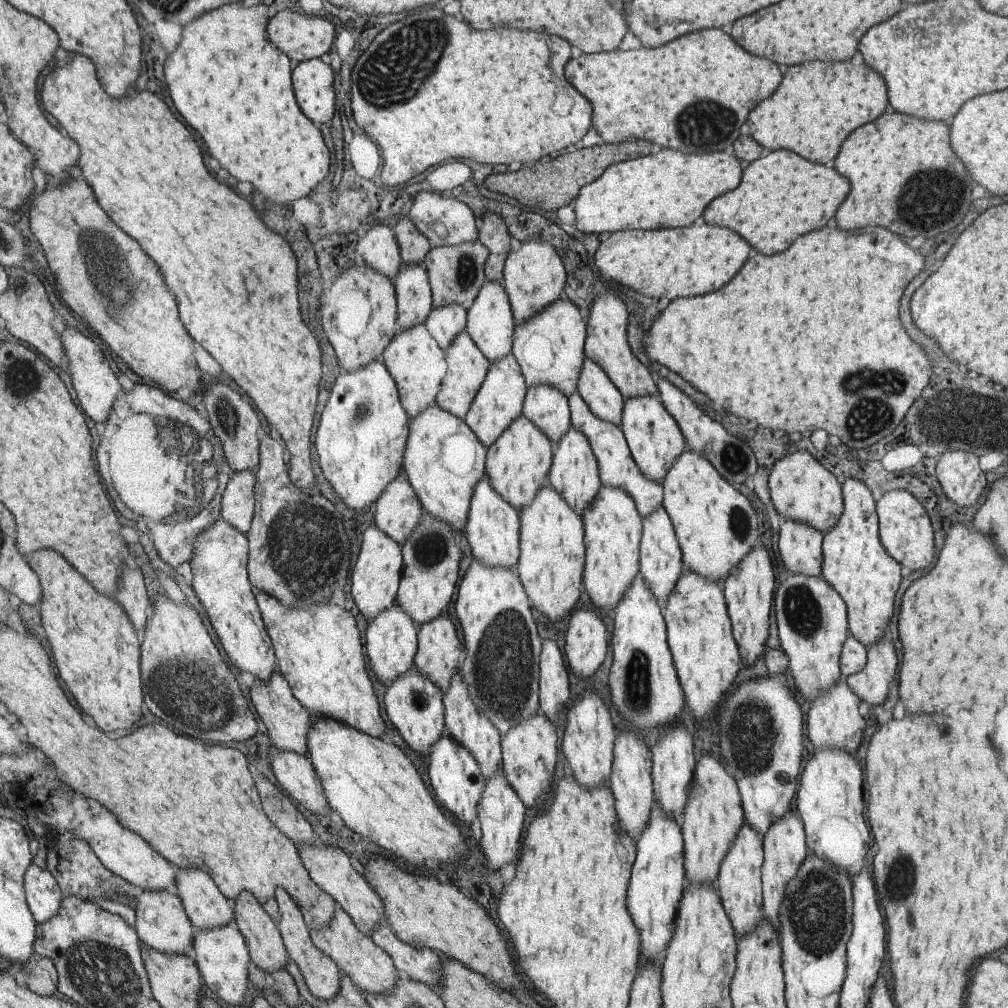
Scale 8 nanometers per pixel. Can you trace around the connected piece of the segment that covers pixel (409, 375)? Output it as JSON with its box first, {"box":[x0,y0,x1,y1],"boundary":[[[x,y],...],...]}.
{"box":[381,324,448,416],"boundary":[[[424,324],[397,333],[396,338],[383,352],[381,360],[387,365],[388,372],[396,383],[400,402],[407,409],[408,416],[418,416],[435,404],[448,367],[444,350]]]}

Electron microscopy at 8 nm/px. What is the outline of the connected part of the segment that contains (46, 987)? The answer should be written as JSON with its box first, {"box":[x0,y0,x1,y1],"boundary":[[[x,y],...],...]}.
{"box":[23,954,59,996],"boundary":[[[33,954],[23,965],[28,988],[39,995],[52,996],[58,988],[59,973],[50,957]]]}

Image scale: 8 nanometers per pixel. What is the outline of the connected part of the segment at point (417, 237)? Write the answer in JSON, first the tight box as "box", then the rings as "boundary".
{"box":[395,216,433,264],"boundary":[[[408,216],[402,217],[395,227],[404,264],[423,264],[423,260],[426,258],[425,254],[428,254],[428,251],[433,248],[430,241],[418,230],[418,227]]]}

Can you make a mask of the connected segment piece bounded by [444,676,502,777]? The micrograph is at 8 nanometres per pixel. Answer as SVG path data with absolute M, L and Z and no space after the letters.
M455 676L449 689L444 695L447 706L447 729L449 736L458 744L463 745L479 763L484 776L495 775L502 764L502 736L499 729L479 711L479 707L472 702L467 684L461 676Z

